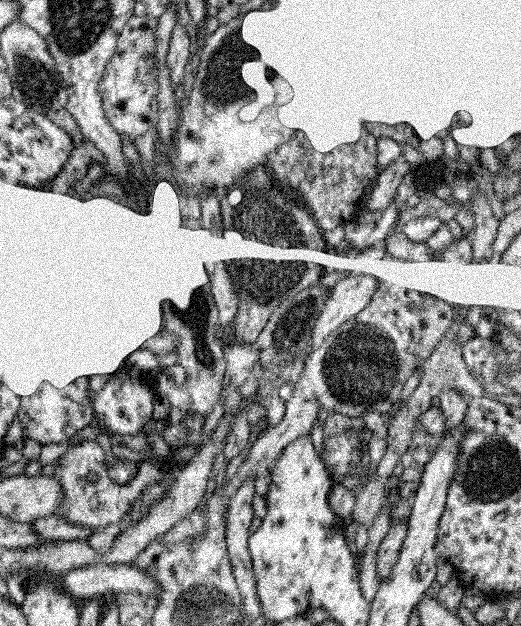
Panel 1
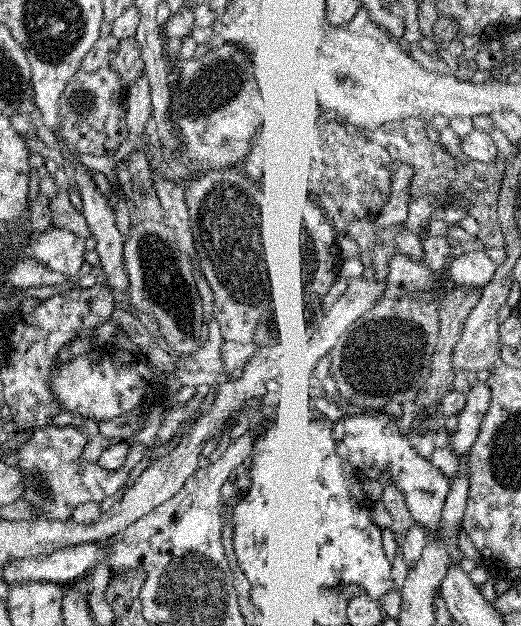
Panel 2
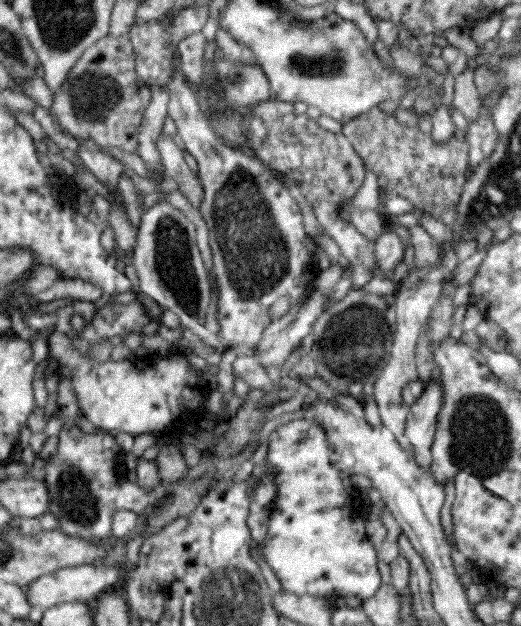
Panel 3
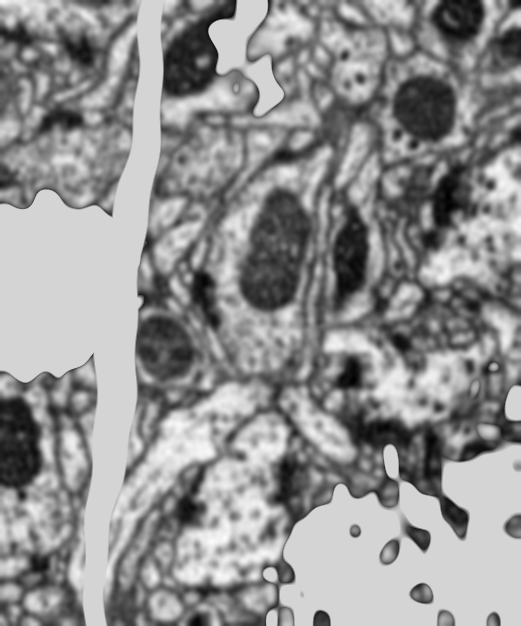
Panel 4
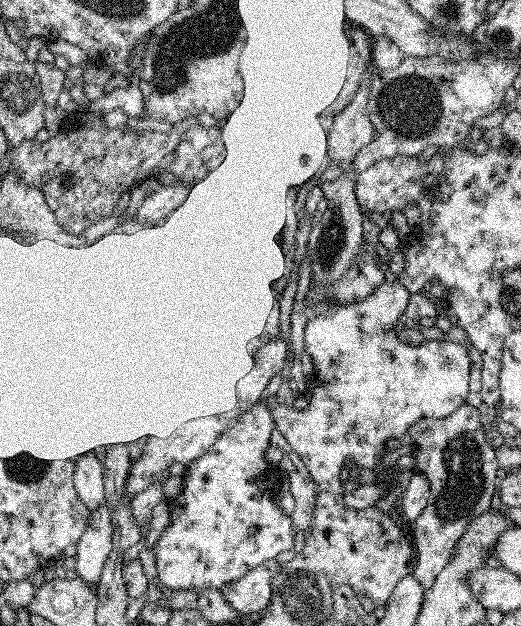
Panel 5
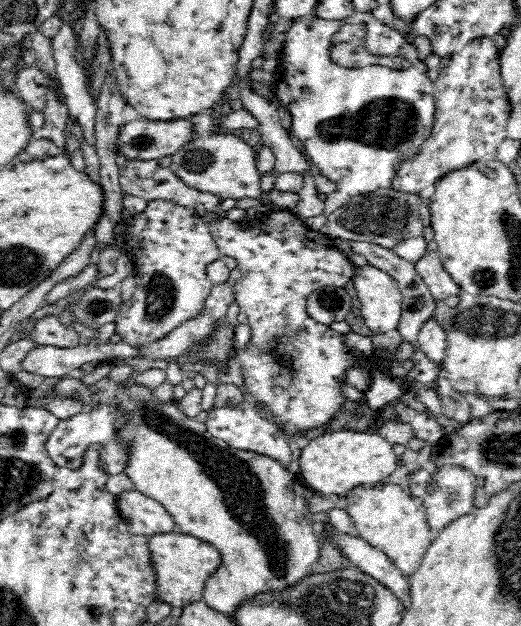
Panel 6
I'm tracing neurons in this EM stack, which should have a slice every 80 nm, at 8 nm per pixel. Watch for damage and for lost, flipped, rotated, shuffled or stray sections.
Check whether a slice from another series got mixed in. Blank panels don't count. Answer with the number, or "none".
6

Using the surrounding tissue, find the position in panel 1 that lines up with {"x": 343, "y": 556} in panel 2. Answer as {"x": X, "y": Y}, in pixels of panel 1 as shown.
{"x": 313, "y": 585}

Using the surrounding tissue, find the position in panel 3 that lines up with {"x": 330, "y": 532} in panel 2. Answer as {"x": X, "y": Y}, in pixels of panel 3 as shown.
{"x": 322, "y": 541}

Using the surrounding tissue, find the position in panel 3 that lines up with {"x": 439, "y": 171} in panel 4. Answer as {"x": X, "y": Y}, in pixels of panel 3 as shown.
{"x": 81, "y": 160}

